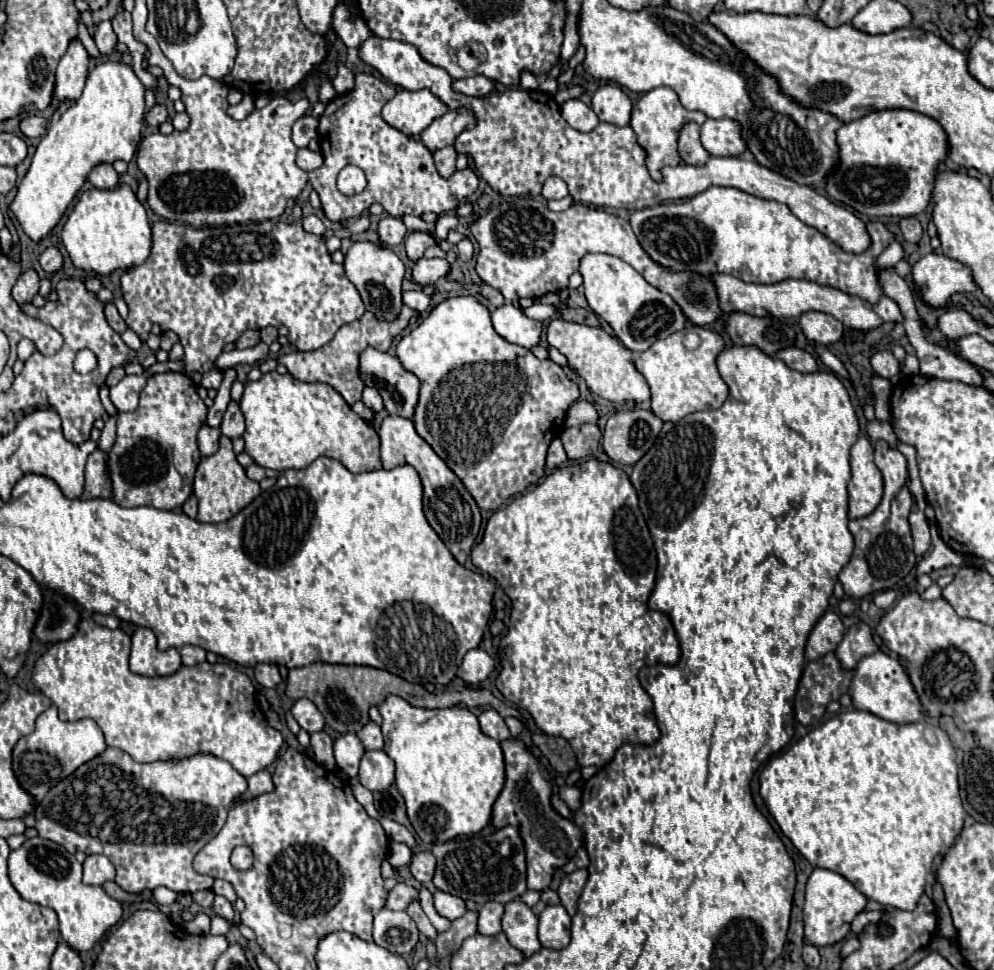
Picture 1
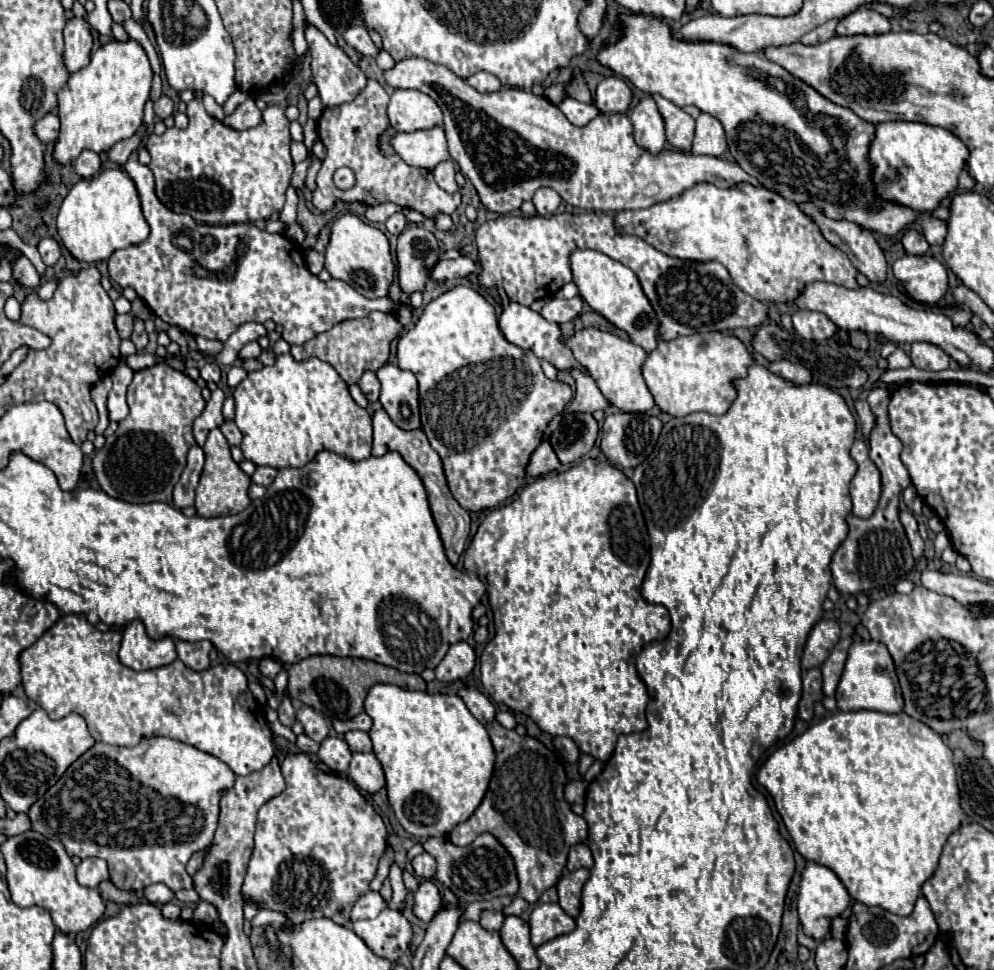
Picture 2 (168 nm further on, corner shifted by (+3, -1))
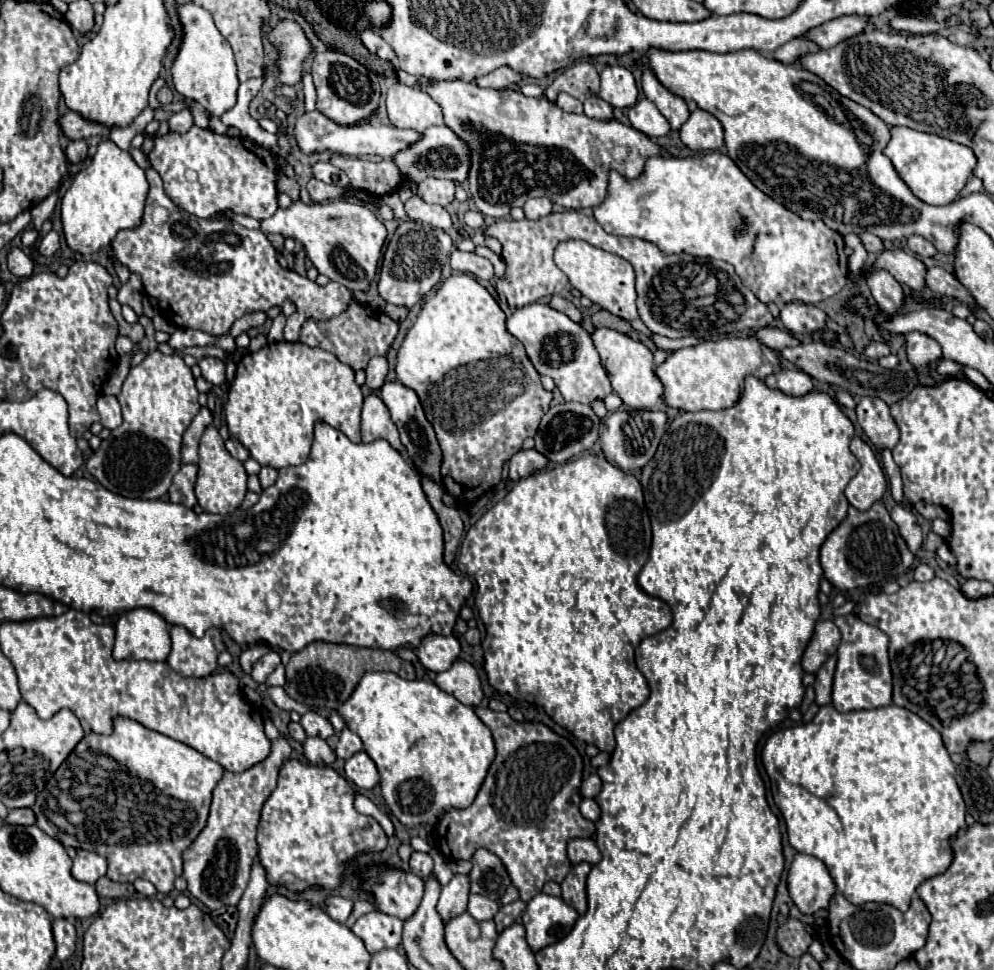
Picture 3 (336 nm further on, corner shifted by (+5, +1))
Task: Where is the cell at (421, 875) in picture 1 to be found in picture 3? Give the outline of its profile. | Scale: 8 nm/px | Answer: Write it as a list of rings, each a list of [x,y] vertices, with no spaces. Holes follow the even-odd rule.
[[[413,851],[411,859],[409,859],[409,867],[411,867],[411,873],[421,879],[427,879],[433,873],[431,857],[427,853],[419,853],[419,851]]]

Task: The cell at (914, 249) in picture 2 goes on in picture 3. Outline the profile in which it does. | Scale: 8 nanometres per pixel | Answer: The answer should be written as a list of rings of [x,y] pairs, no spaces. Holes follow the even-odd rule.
[[[911,235],[911,237],[907,239],[907,247],[909,247],[915,255],[919,255],[919,257],[923,257],[923,259],[931,259],[931,257],[937,253],[935,245],[929,243],[929,241],[925,241],[925,239],[919,237],[919,235]]]

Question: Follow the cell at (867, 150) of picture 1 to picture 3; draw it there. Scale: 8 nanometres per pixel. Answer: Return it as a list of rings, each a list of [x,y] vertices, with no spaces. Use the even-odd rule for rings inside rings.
[[[893,127],[891,141],[883,151],[891,161],[907,187],[929,205],[947,205],[951,203],[961,189],[965,187],[969,175],[973,173],[977,159],[975,153],[959,143],[943,139],[939,135],[921,133],[909,127]]]

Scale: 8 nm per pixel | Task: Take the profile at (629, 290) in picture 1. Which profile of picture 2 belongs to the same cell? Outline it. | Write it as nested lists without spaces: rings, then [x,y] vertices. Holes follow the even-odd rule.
[[[577,249],[575,253],[571,253],[571,271],[581,297],[589,303],[593,311],[603,315],[617,329],[625,331],[629,341],[643,347],[645,353],[651,353],[655,349],[659,341],[659,319],[655,319],[655,309],[643,293],[637,275],[629,267],[607,257],[601,251]]]

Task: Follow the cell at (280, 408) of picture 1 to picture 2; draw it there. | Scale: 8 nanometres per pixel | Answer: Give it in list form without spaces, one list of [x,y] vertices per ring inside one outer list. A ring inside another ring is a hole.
[[[289,353],[277,355],[275,365],[249,373],[235,387],[233,399],[235,399],[233,421],[243,433],[243,441],[241,441],[243,455],[255,465],[269,465],[275,469],[285,469],[285,467],[297,469],[297,467],[305,467],[323,449],[343,455],[345,459],[351,459],[351,461],[363,461],[371,457],[371,445],[373,445],[371,417],[363,407],[359,407],[351,399],[343,379],[325,361],[311,357],[307,361],[297,363]]]

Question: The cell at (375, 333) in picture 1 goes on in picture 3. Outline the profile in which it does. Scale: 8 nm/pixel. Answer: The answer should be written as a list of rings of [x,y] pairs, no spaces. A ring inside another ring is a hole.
[[[351,301],[349,307],[337,317],[331,317],[325,321],[313,321],[313,319],[305,321],[305,325],[301,327],[299,341],[307,343],[311,347],[321,347],[321,349],[333,353],[341,363],[359,371],[359,369],[365,369],[365,365],[371,357],[387,355],[397,331],[399,331],[399,325],[393,319],[389,319],[387,315],[375,313],[373,309],[367,309],[365,305]]]

